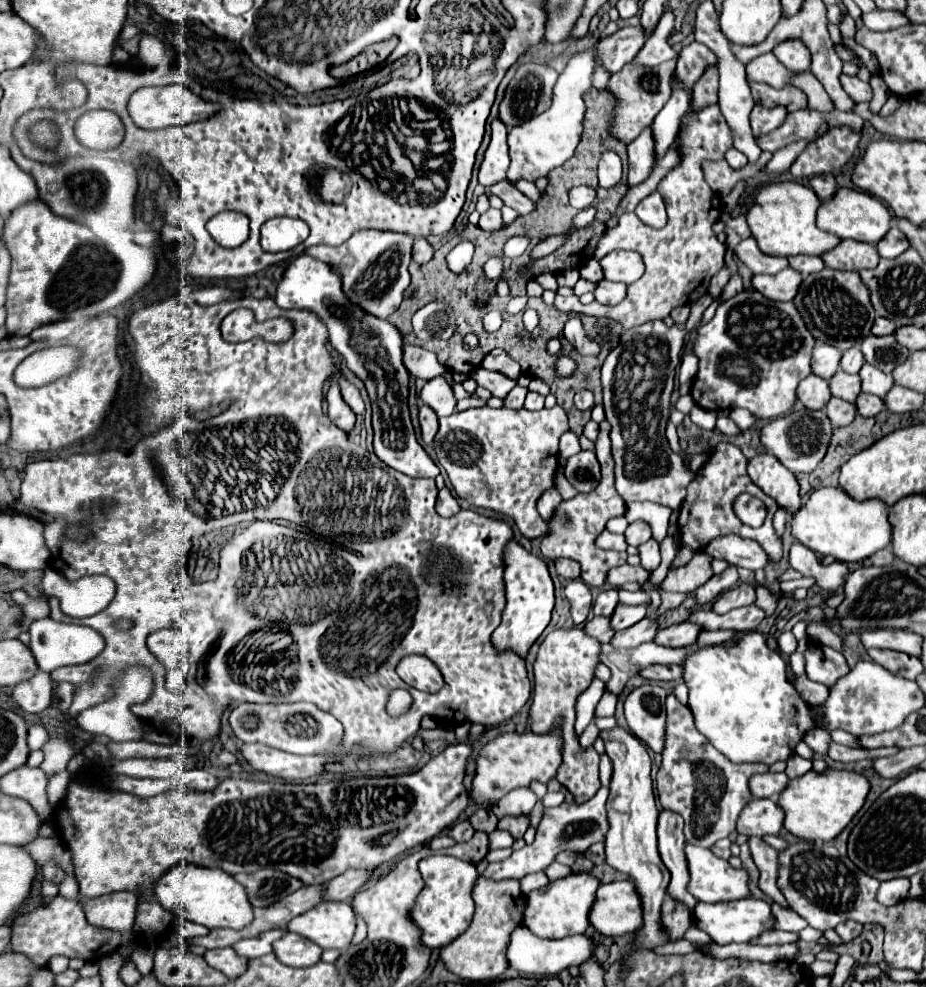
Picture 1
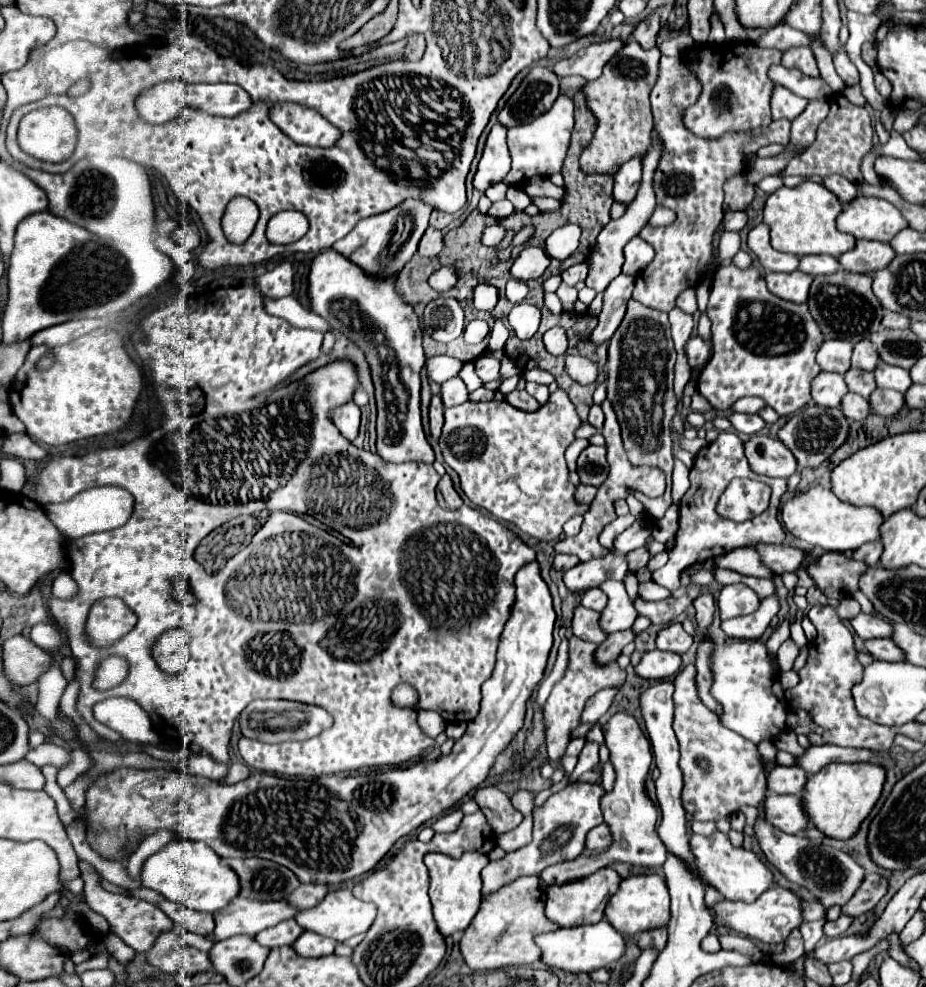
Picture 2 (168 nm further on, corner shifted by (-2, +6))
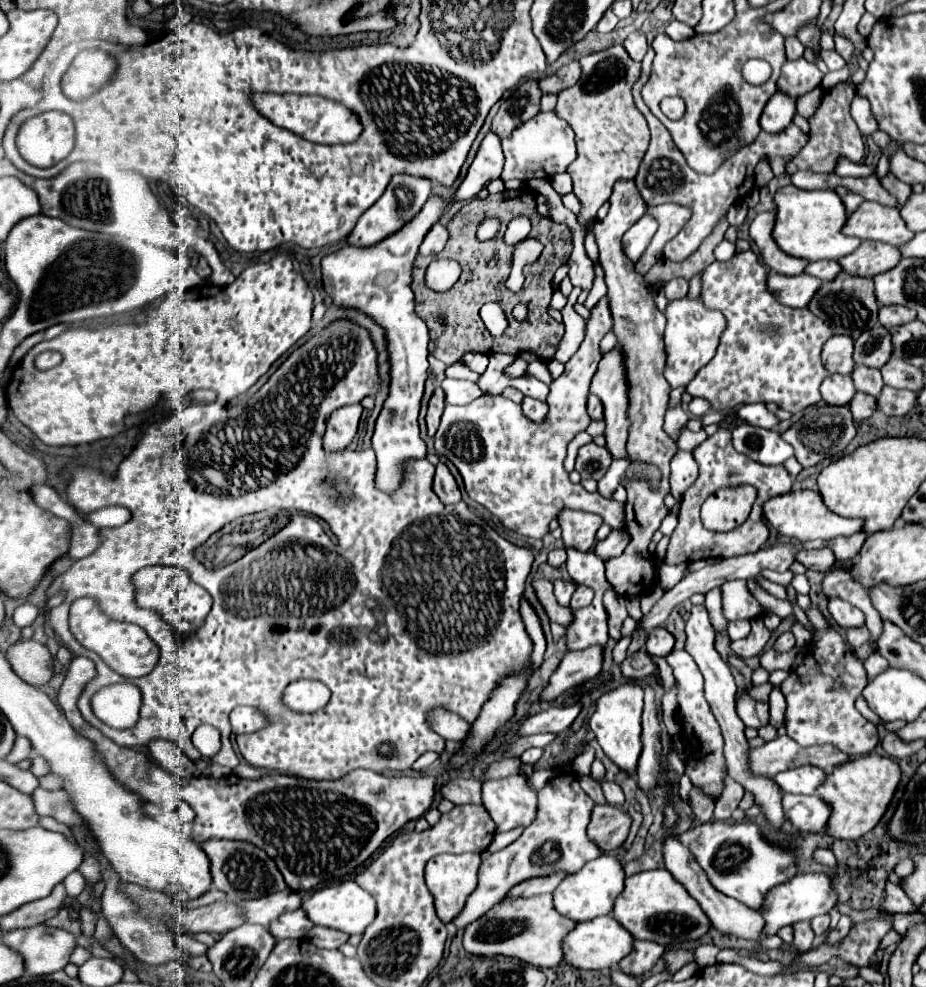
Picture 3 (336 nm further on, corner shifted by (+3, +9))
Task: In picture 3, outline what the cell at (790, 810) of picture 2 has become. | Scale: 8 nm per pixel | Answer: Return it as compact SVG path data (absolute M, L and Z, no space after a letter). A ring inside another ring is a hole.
M783 796L783 812L799 832L819 832L831 814L831 806L819 796Z

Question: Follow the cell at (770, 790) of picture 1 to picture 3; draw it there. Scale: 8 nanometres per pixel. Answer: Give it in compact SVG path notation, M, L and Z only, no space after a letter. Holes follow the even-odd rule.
M799 766L775 776L775 782L785 794L815 794L823 780L825 772L817 766Z

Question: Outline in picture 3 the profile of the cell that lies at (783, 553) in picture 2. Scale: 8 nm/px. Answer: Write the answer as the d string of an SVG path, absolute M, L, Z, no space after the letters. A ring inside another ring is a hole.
M819 548L819 550L805 550L801 552L801 556L797 556L797 560L807 566L809 570L821 570L827 572L833 568L833 564L837 562L835 554L829 548Z

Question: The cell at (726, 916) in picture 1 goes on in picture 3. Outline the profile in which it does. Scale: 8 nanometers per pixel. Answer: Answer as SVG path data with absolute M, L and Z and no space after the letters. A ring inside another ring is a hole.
M797 874L789 882L769 892L769 896L765 898L765 906L761 908L761 914L769 924L769 936L773 936L781 926L793 924L797 920L811 920L819 914L829 914L835 908L835 904L837 904L837 892L833 890L831 878L827 874Z

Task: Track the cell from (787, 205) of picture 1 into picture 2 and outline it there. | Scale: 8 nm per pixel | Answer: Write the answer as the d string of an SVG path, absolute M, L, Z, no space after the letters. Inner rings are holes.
M804 181L792 189L780 187L774 191L764 205L764 223L770 227L770 243L774 249L792 255L814 255L824 253L838 257L840 253L854 247L856 239L848 233L838 231L836 217L840 215L842 205L834 193L824 185L814 181Z

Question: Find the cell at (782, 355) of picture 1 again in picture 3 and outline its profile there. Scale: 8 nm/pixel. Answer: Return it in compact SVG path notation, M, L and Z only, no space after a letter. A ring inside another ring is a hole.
M753 250L737 252L727 262L713 262L711 266L707 266L703 274L701 298L705 300L705 304L709 304L709 308L717 308L723 312L723 316L727 318L727 328L721 336L715 358L705 368L701 368L701 372L687 386L687 392L691 396L705 398L717 412L733 410L741 404L751 402L775 402L779 408L797 414L821 402L819 386L825 376L829 376L821 362L821 348L833 336L833 332L807 308L785 308L773 298L773 294L767 290L767 268L759 262Z

